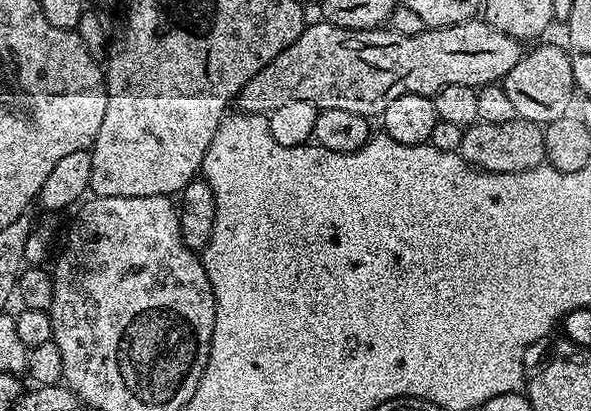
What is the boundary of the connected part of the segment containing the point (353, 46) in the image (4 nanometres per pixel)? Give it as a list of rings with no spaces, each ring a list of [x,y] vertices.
[[[483,19],[464,21],[458,25],[442,25],[426,27],[419,35],[399,35],[388,27],[376,29],[344,29],[335,27],[328,21],[318,20],[318,25],[306,24],[304,31],[263,71],[259,71],[242,87],[235,98],[235,105],[242,113],[264,113],[275,111],[275,107],[283,107],[283,103],[291,103],[291,99],[307,99],[307,103],[315,103],[318,110],[338,109],[339,111],[355,111],[355,115],[376,118],[399,95],[423,95],[432,97],[443,87],[451,87],[451,83],[480,87],[500,82],[519,63],[523,56],[522,42],[511,35],[503,35],[503,31],[495,31]]]

